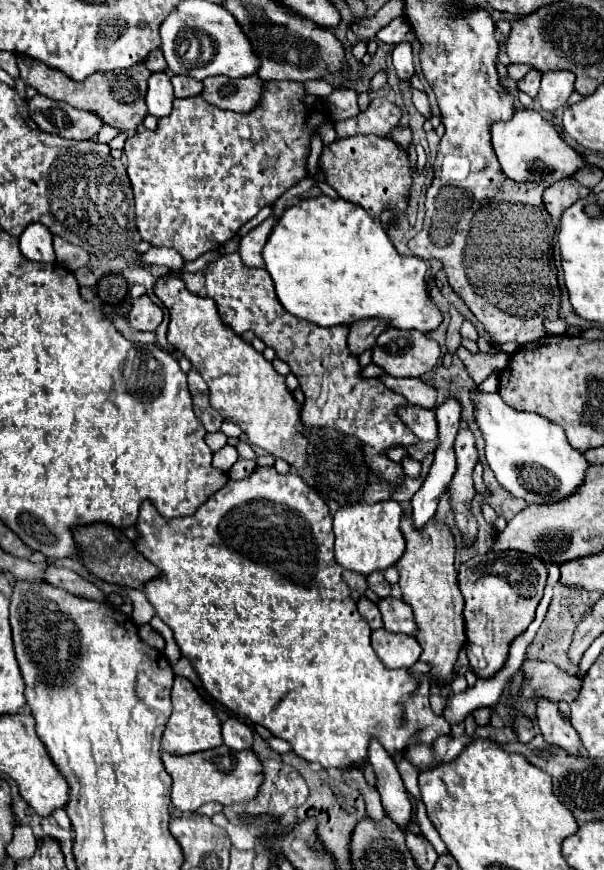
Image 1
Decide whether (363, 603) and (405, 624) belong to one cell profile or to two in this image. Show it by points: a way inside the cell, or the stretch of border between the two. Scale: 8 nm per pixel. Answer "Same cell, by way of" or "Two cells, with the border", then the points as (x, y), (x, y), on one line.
Two cells, with the border (377, 604), (382, 615), (383, 627)

